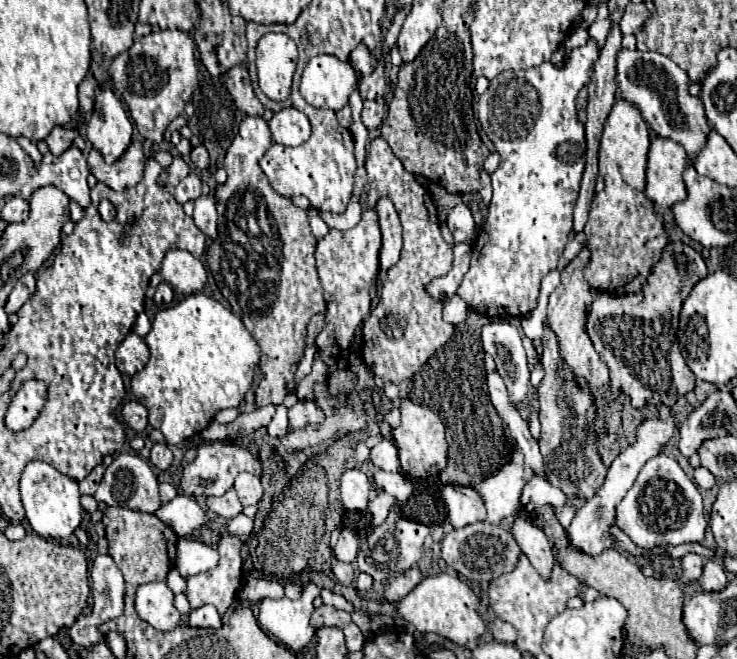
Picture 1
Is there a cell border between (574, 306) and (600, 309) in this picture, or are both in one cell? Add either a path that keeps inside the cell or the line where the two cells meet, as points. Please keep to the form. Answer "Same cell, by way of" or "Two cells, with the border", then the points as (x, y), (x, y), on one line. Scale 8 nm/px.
Two cells, with the border (598, 293), (598, 296), (588, 307), (588, 311), (585, 312), (585, 332), (588, 333), (595, 352), (607, 365), (609, 383), (608, 387), (604, 389)

